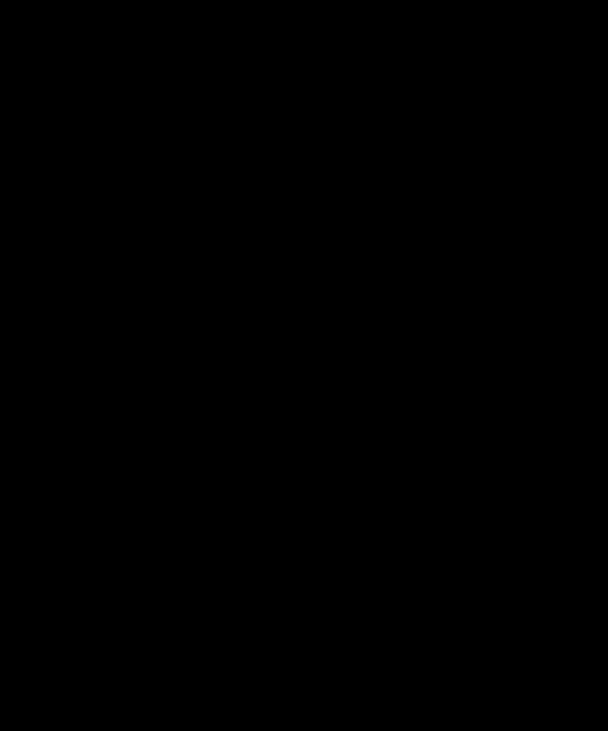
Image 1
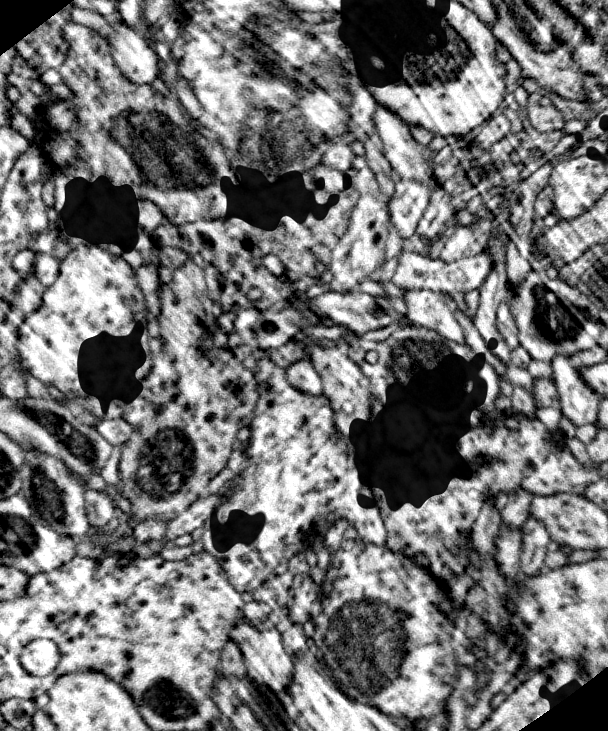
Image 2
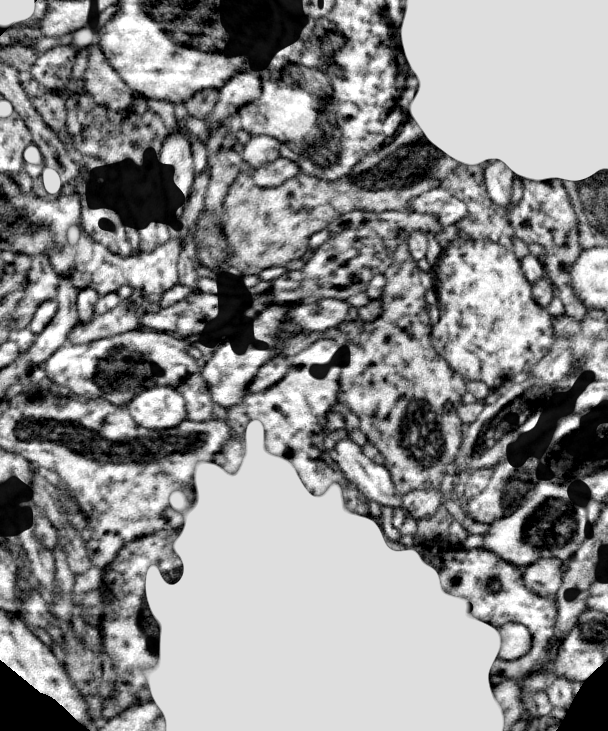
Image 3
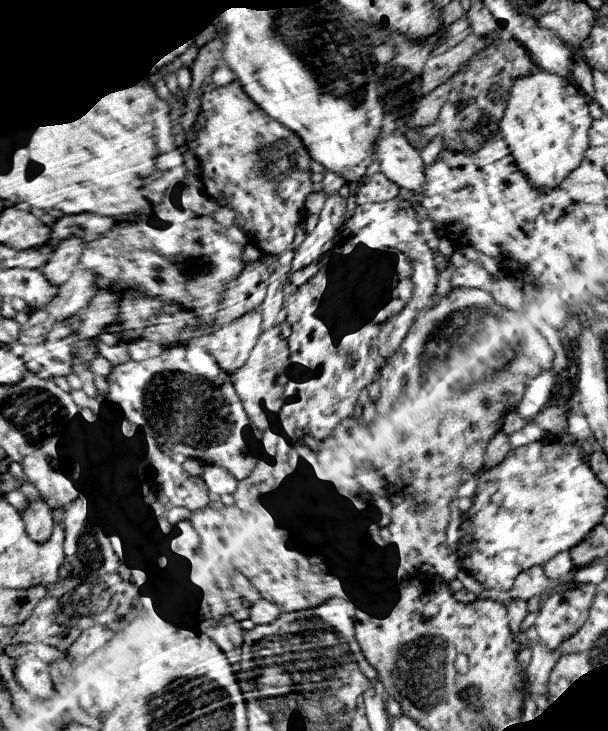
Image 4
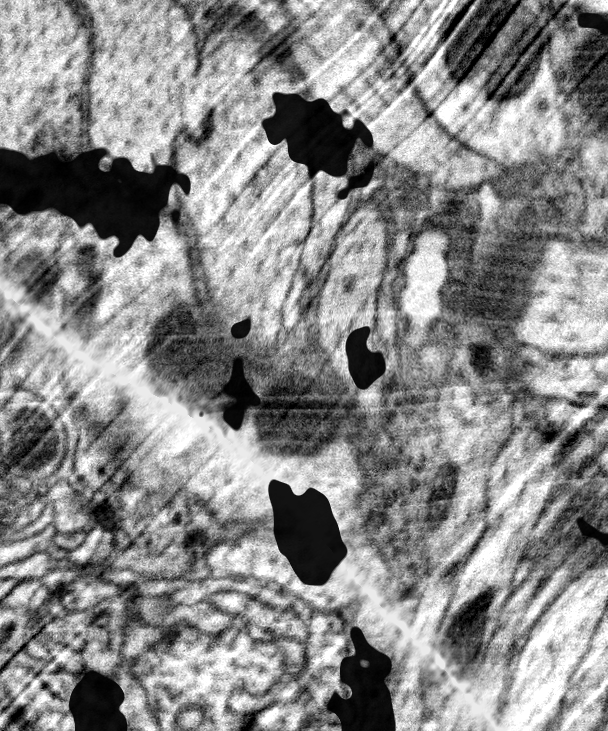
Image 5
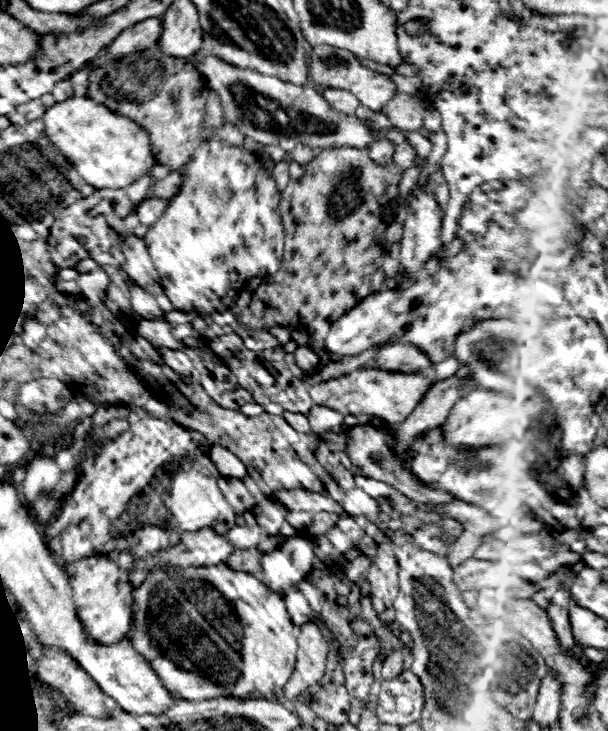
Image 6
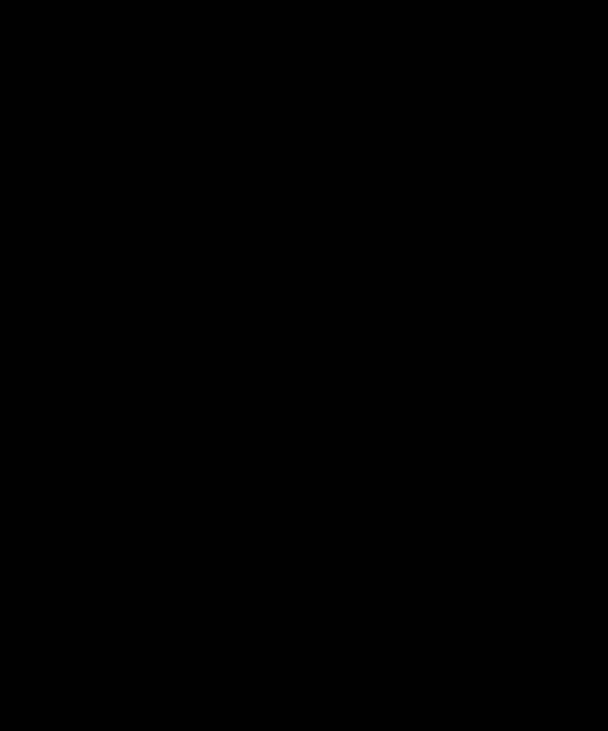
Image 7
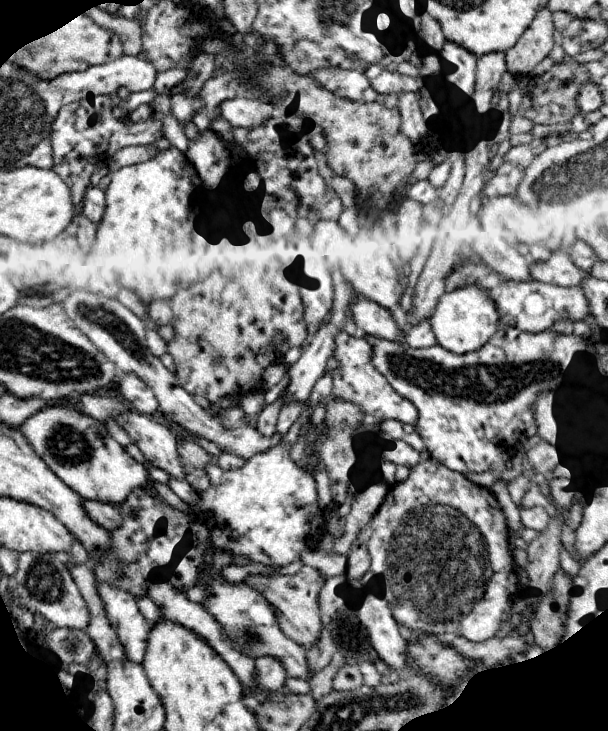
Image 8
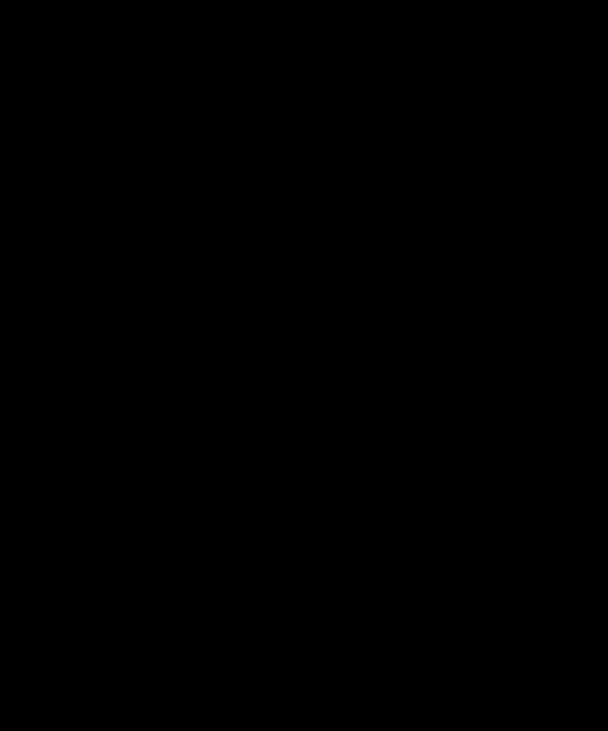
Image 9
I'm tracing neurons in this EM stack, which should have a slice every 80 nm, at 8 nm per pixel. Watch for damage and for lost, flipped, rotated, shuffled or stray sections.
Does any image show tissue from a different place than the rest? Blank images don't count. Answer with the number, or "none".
5

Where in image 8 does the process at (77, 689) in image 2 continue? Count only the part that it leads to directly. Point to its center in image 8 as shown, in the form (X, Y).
(206, 720)

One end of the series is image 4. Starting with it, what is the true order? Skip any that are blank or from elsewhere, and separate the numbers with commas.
4, 2, 3, 6, 8

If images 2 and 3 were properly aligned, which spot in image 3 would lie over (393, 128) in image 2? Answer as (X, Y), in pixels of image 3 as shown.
(227, 103)

